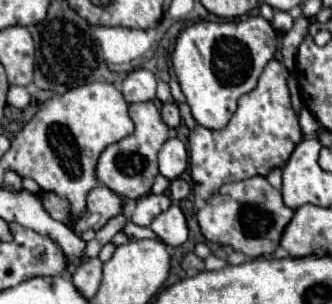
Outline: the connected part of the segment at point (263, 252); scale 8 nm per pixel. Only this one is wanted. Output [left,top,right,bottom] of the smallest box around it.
[197,176,293,258]

